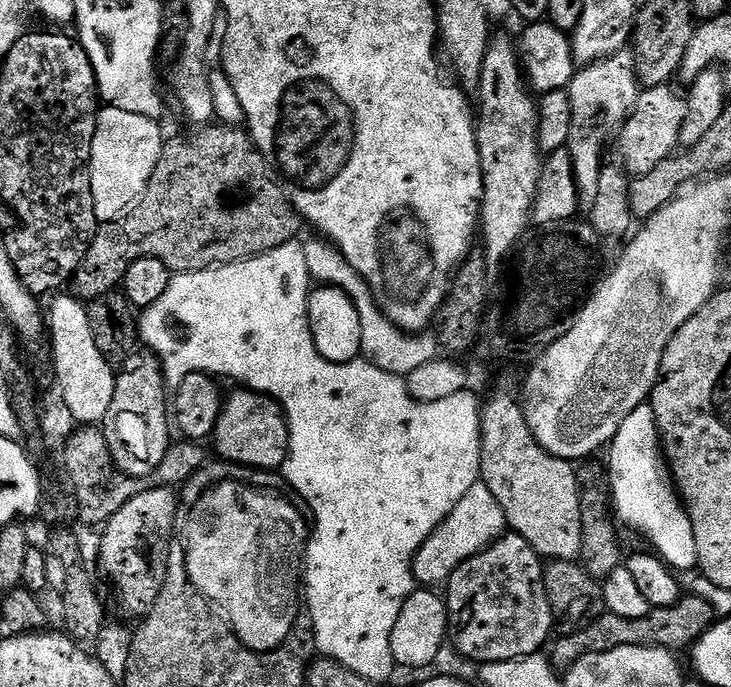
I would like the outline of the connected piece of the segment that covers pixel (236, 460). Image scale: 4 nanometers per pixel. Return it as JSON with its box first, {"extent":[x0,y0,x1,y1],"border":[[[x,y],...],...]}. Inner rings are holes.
{"extent":[211,390,288,470],"border":[[[232,390],[223,397],[218,414],[216,429],[212,431],[211,443],[216,443],[216,452],[221,461],[229,464],[241,464],[243,468],[257,470],[280,470],[283,469],[288,457],[288,422],[284,419],[284,410],[270,396],[262,392],[251,390]]]}

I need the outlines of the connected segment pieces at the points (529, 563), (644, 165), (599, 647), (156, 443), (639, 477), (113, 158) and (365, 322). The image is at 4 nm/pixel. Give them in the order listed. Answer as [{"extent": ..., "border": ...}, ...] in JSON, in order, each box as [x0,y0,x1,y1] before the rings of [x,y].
[{"extent":[446,531,554,665],"border":[[[514,531],[501,536],[474,558],[462,562],[462,566],[452,571],[446,585],[451,647],[453,644],[466,659],[476,660],[477,665],[521,660],[523,656],[537,655],[543,649],[540,647],[549,643],[548,635],[551,634],[552,628],[554,629],[550,602],[546,600],[544,569],[541,556],[532,549],[530,542],[526,542],[526,538]]]},{"extent":[620,84,688,177],"border":[[[663,84],[641,91],[634,110],[624,121],[620,136],[620,156],[622,167],[629,177],[650,174],[658,162],[677,151],[680,130],[688,105],[685,93],[679,92],[672,84]]]},{"extent":[550,595,714,670],"border":[[[685,595],[674,606],[651,609],[646,614],[646,618],[618,618],[611,614],[597,615],[591,622],[564,634],[564,637],[556,645],[553,643],[550,659],[553,668],[567,670],[574,666],[574,662],[578,662],[578,658],[582,658],[586,654],[602,654],[606,650],[618,650],[618,646],[638,646],[640,644],[644,648],[666,648],[669,650],[684,648],[684,650],[688,650],[700,639],[702,633],[712,627],[713,623],[714,615],[712,616],[711,606],[700,596]]]},{"extent":[102,355,170,478],"border":[[[137,355],[127,365],[129,368],[117,375],[114,402],[110,402],[108,417],[102,422],[102,431],[116,467],[124,475],[137,478],[151,477],[170,447],[170,400],[166,395],[160,362],[155,355],[143,355]]]},{"extent":[606,402,697,574],"border":[[[645,402],[638,406],[638,410],[634,410],[634,414],[630,414],[630,418],[626,418],[626,422],[622,422],[622,426],[618,430],[618,434],[612,439],[610,447],[607,449],[606,455],[608,455],[608,472],[606,468],[606,476],[612,479],[612,492],[610,488],[610,504],[614,509],[615,515],[618,517],[619,523],[624,524],[628,528],[633,528],[636,532],[641,532],[646,539],[652,543],[651,551],[655,555],[659,556],[669,568],[675,570],[677,573],[683,574],[688,572],[691,568],[697,567],[696,563],[696,543],[694,542],[694,530],[692,529],[692,523],[688,517],[688,512],[684,508],[684,505],[680,503],[680,497],[676,491],[676,485],[672,479],[672,473],[664,459],[664,453],[662,451],[662,445],[660,443],[660,433],[656,430],[656,419],[654,418],[654,410],[651,403]]]},{"extent":[88,106,166,225],"border":[[[111,106],[105,107],[97,115],[88,173],[94,194],[94,214],[101,225],[124,220],[146,194],[146,186],[158,166],[158,158],[166,143],[160,126],[149,116],[130,114],[130,110]]]},{"extent":[301,236,440,377],"border":[[[314,236],[314,239],[304,242],[301,245],[306,259],[307,272],[309,277],[324,286],[338,287],[347,293],[348,297],[354,302],[355,309],[358,310],[359,322],[362,329],[361,355],[378,366],[379,369],[386,370],[396,376],[407,377],[419,366],[424,366],[426,362],[437,359],[440,352],[437,337],[430,332],[423,332],[416,335],[408,335],[394,326],[382,315],[380,308],[375,305],[372,292],[369,290],[365,280],[354,271],[345,256],[336,249],[335,245]]]}]

